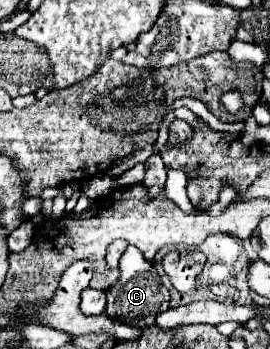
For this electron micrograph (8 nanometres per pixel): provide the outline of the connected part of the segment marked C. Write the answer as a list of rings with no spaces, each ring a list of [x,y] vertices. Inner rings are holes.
[[[126,247],[122,259],[120,259],[120,281],[110,287],[106,291],[108,295],[108,305],[106,305],[106,313],[112,319],[118,319],[122,323],[128,325],[138,325],[138,327],[146,327],[146,325],[154,325],[156,315],[168,309],[168,289],[162,285],[160,275],[154,271],[152,263],[148,263],[142,253],[136,247]]]

